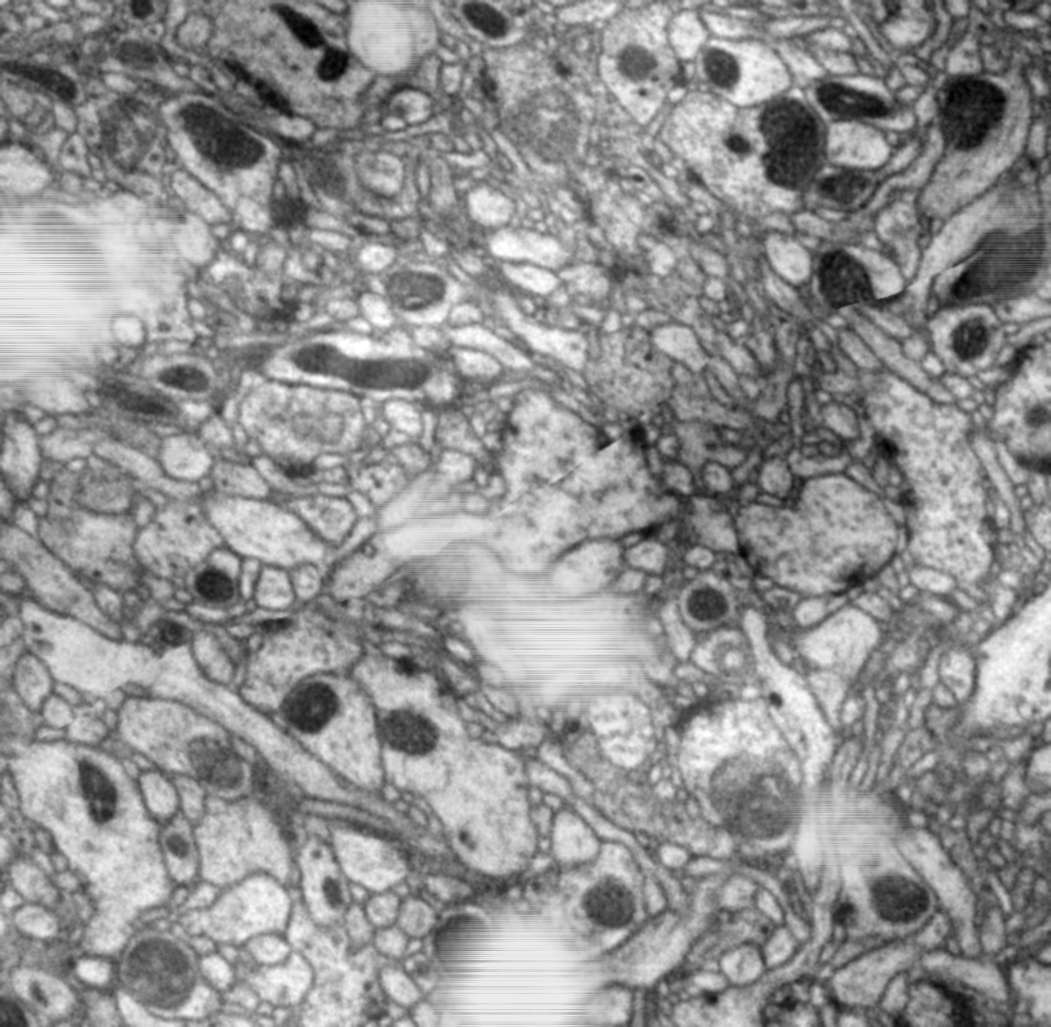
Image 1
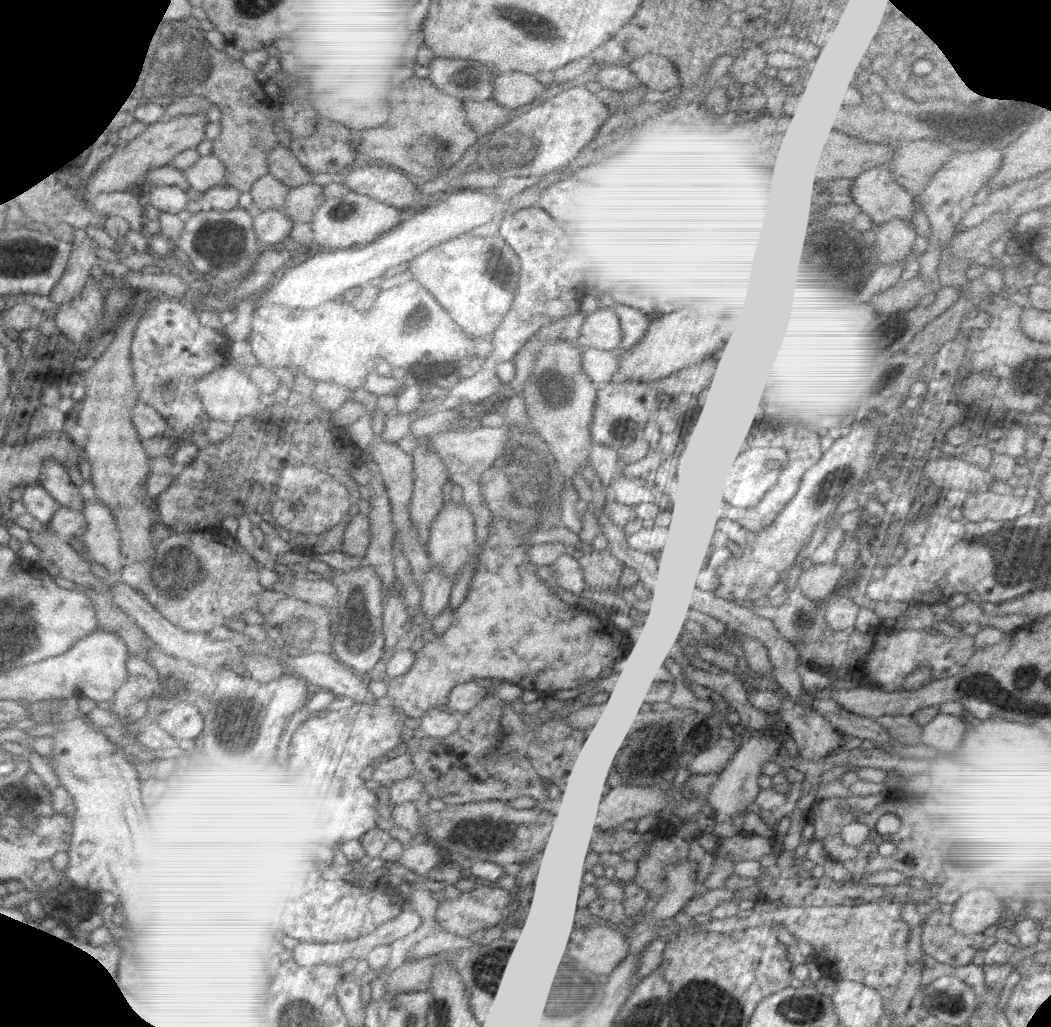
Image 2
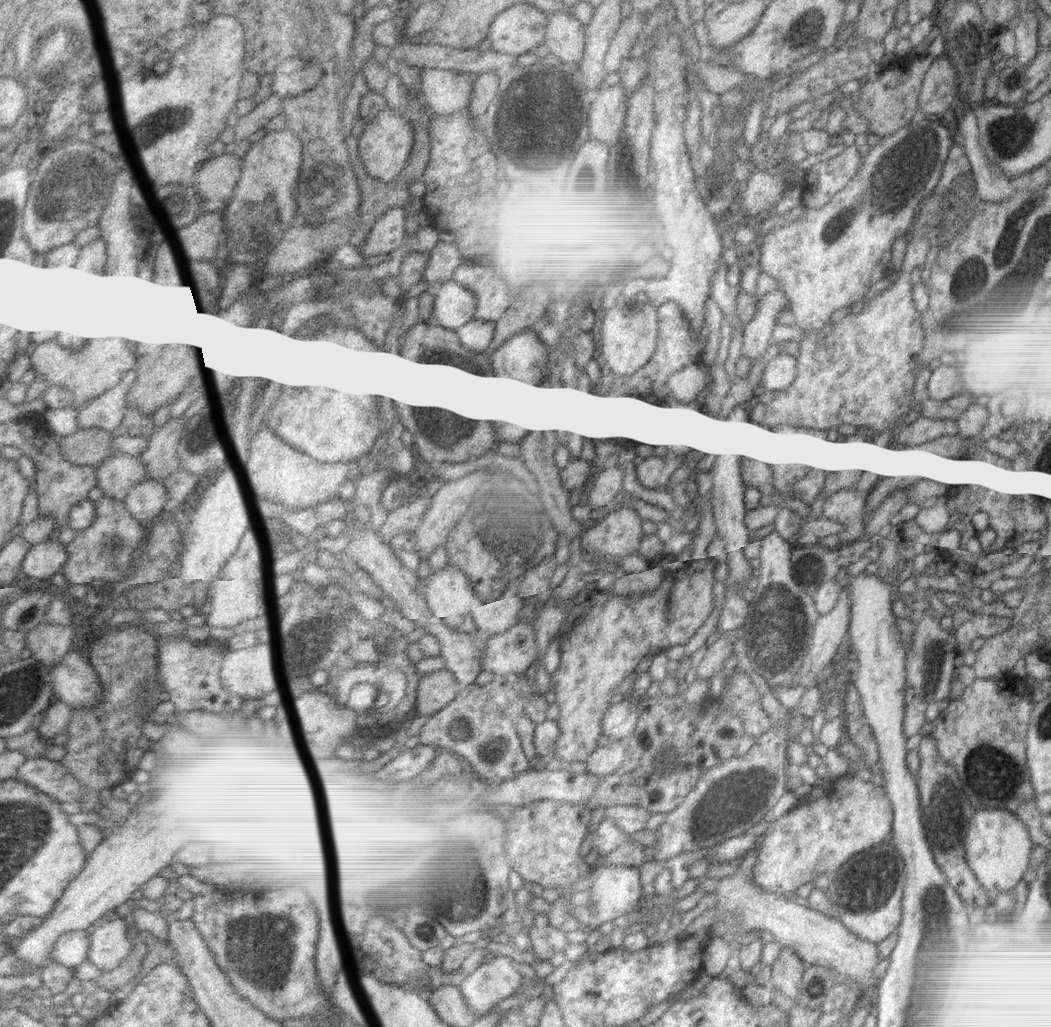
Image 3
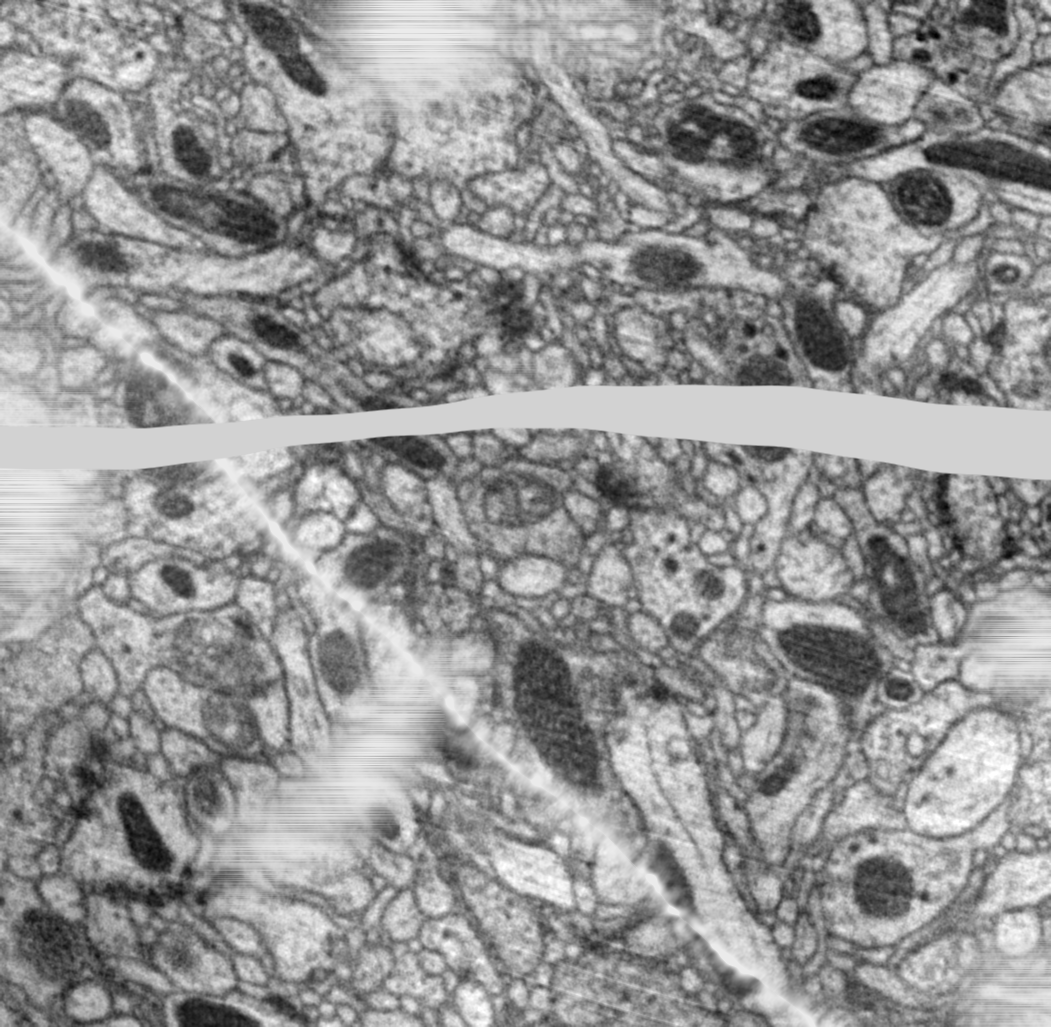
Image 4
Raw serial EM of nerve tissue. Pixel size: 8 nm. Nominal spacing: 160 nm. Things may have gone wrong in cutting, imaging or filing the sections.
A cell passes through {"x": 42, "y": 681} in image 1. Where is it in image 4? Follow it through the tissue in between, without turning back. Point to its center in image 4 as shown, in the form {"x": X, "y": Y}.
{"x": 100, "y": 679}

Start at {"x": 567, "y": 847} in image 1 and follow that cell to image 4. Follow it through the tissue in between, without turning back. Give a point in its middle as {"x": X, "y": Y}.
{"x": 621, "y": 872}

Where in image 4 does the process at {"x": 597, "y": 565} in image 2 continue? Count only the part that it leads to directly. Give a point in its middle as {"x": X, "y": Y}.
{"x": 555, "y": 370}

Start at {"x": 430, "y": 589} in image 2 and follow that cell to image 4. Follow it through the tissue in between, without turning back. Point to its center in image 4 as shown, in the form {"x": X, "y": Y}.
{"x": 611, "y": 574}

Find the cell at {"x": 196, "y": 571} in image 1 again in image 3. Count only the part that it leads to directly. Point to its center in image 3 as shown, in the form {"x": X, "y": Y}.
{"x": 445, "y": 260}

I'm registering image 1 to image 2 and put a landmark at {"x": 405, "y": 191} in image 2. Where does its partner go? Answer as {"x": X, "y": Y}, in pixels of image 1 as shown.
{"x": 311, "y": 824}

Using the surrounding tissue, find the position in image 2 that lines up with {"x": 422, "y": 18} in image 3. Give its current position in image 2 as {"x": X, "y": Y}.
{"x": 776, "y": 106}

